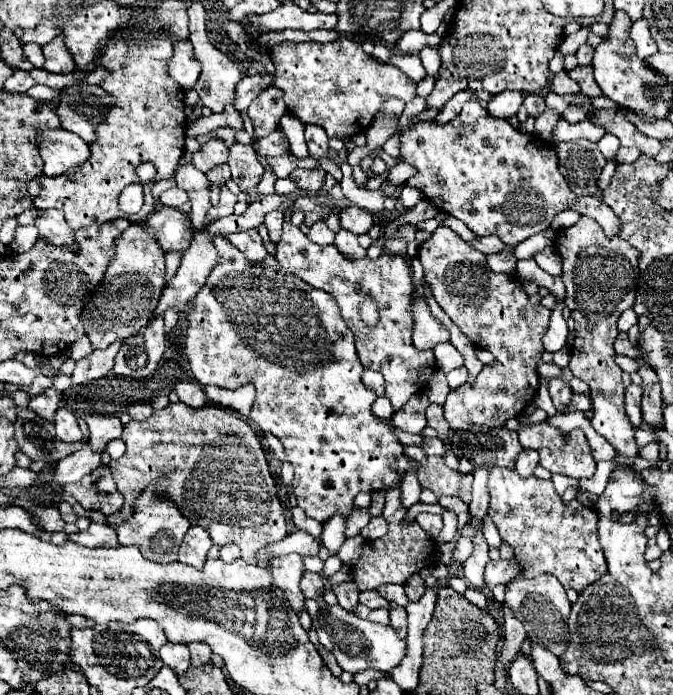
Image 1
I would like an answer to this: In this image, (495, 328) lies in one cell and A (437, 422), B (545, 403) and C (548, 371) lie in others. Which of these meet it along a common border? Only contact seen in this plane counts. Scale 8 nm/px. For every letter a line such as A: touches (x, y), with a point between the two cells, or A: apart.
A: touches (445, 418)
B: touches (536, 392)
C: touches (536, 367)

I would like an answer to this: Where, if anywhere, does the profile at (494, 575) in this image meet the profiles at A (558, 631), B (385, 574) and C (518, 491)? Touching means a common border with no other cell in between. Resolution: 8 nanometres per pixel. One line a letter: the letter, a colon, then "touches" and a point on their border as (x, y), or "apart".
A: touches (514, 578)
B: apart
C: touches (522, 565)

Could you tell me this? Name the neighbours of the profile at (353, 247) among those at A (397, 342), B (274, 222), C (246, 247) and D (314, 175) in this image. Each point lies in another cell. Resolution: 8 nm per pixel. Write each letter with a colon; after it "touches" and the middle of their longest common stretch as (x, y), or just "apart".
A: touches (345, 255)
B: apart
C: apart
D: apart

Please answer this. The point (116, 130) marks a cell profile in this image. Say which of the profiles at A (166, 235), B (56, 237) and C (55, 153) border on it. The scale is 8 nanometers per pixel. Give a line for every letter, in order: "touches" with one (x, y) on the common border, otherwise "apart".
A: touches (150, 214)
B: touches (63, 217)
C: touches (74, 170)

